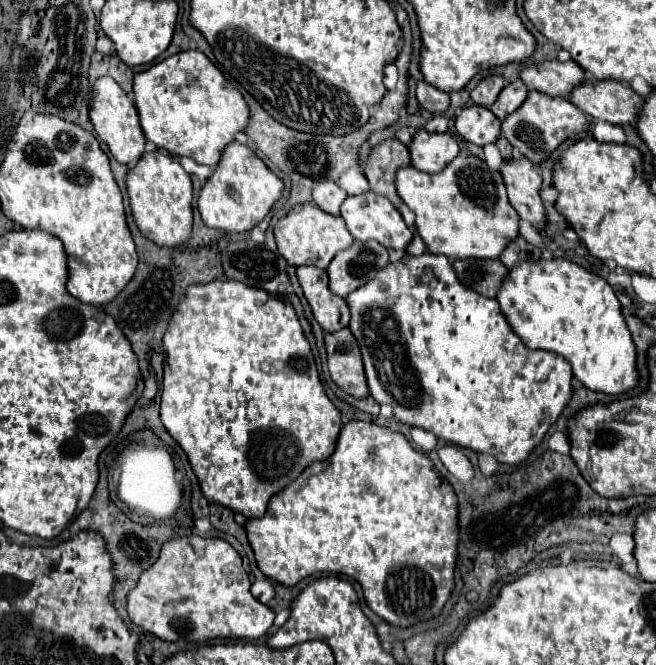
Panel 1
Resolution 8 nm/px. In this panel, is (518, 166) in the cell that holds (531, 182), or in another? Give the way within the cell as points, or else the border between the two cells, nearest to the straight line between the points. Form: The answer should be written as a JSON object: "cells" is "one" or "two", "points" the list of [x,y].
{"cells":"one","points":[[535,177]]}

